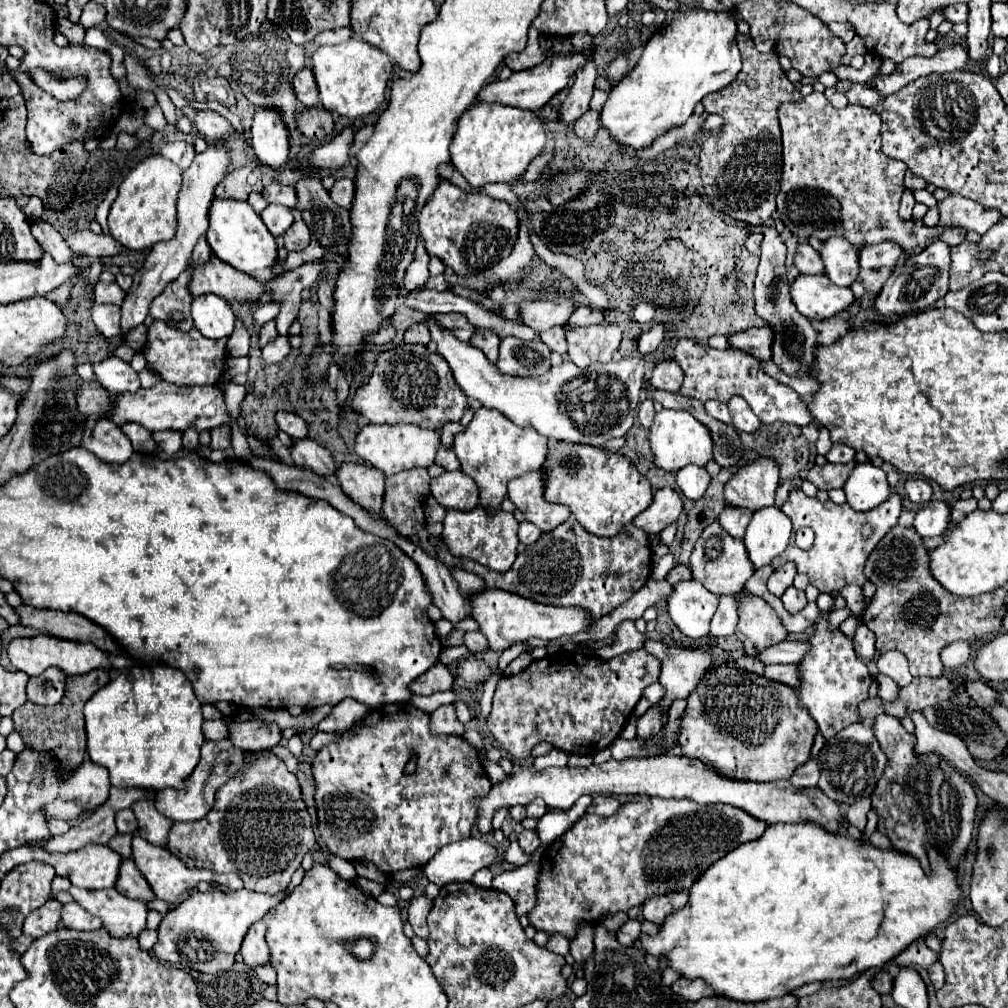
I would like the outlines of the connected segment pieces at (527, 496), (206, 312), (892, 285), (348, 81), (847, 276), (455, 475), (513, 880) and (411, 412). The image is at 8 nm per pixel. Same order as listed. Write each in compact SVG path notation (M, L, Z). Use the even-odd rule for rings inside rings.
M534 470L508 484L508 498L524 512L526 520L536 524L542 532L552 532L556 526L568 520L570 510L562 504L550 504L544 500L544 472Z
M204 294L192 300L192 320L206 338L228 338L234 332L234 312L216 294Z
M936 240L928 244L918 256L906 258L896 266L876 298L876 310L886 318L902 318L908 314L918 314L930 308L936 300L944 298L948 292L948 270L950 270L950 246Z
M350 38L336 46L320 46L312 54L312 74L316 78L324 110L356 118L374 112L382 104L386 84L392 74L392 62L374 46L368 46L360 38Z
M844 238L824 240L820 256L826 266L826 276L836 286L850 286L858 278L858 250L850 242L844 242Z
M462 470L444 472L430 482L430 494L446 506L446 510L474 510L478 506L478 486Z
M526 862L510 872L502 872L494 878L492 888L506 892L516 904L516 916L522 918L536 904L536 882L540 866L536 862Z
M398 344L392 350L386 350L378 356L378 364L370 376L370 380L358 388L352 406L356 412L364 414L370 422L374 424L416 424L422 428L442 428L450 420L460 420L464 410L466 410L466 396L464 392L456 386L452 378L450 366L444 362L440 354L428 352L426 346L408 346L408 344Z

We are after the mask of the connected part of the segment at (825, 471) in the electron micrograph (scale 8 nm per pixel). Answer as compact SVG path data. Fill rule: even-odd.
M828 462L824 466L814 464L808 470L806 480L812 482L818 490L826 490L826 492L832 488L842 488L854 466L856 466L856 462L848 462L848 464L830 464Z

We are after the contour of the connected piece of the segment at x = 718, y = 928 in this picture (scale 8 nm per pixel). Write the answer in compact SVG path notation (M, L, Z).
M798 822L798 824L772 824L766 828L766 832L758 838L752 840L744 846L734 848L730 854L720 858L714 866L710 866L700 880L692 886L690 892L694 892L694 906L686 904L682 910L670 914L666 922L660 926L660 934L656 938L640 938L642 946L654 954L656 958L666 956L670 960L670 966L680 970L684 978L702 978L708 984L714 986L716 994L724 994L732 1000L742 1000L742 1002L760 1002L776 996L784 996L794 992L796 988L808 984L808 982L824 982L824 980L850 980L856 974L862 974L870 968L880 968L886 962L890 962L896 954L900 954L908 944L916 940L924 940L930 936L942 922L950 918L954 908L960 902L962 888L958 884L958 872L952 868L950 860L946 854L940 854L936 848L928 848L928 860L932 874L926 874L912 856L900 854L898 850L880 850L872 846L870 842L858 842L850 836L834 834L824 830L822 826L816 826L812 822Z

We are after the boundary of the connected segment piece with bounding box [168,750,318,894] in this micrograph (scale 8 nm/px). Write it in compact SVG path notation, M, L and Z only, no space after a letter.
M260 750L254 752L252 756L246 756L242 770L216 792L216 802L214 808L208 812L208 816L196 822L176 822L170 828L170 840L168 840L168 850L176 858L184 860L188 868L206 868L218 874L236 872L240 874L248 890L264 894L282 892L290 884L290 878L300 866L304 854L314 848L318 848L318 842L312 830L308 808L302 800L300 784L296 776L288 772L286 764L268 750Z

